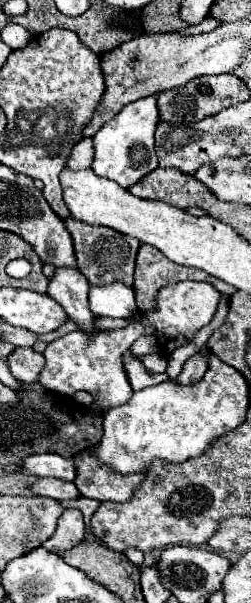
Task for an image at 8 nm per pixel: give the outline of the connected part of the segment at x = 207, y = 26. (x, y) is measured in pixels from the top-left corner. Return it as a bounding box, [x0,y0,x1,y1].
[174,17,219,35]

